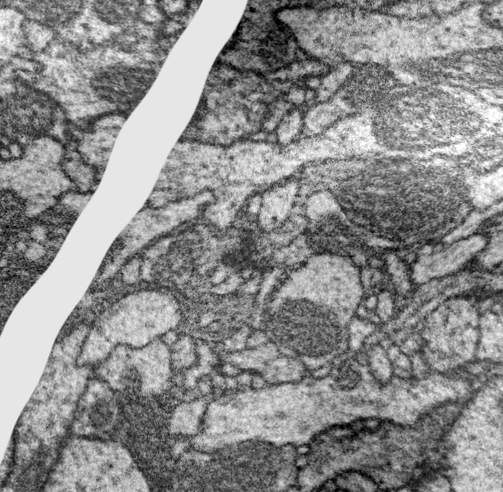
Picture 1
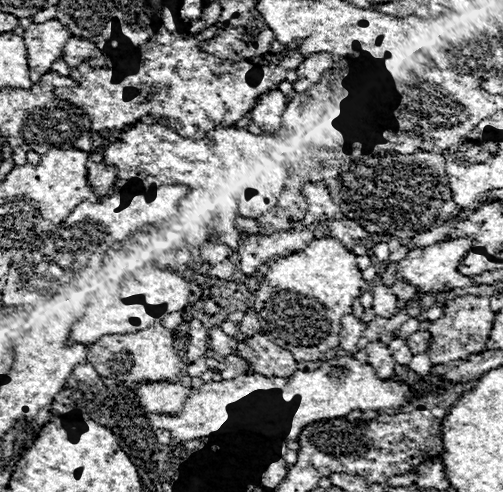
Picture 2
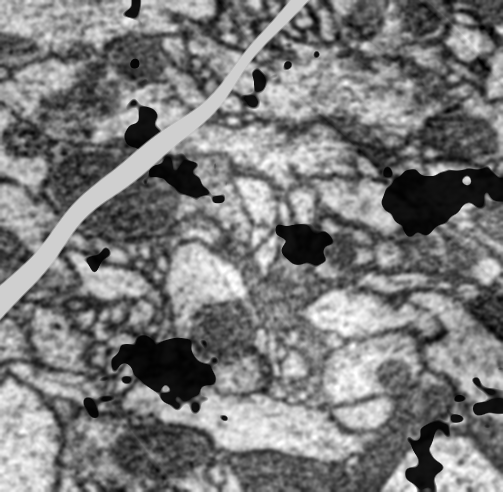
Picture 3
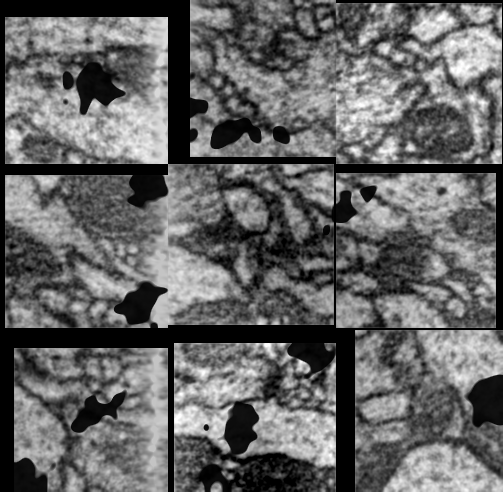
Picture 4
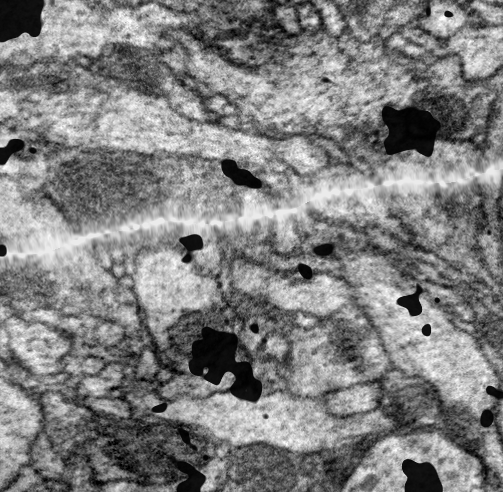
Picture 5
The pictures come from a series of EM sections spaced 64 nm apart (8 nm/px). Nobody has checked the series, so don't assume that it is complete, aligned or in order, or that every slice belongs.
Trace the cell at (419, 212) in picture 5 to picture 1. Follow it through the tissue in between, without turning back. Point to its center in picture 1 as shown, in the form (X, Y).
(5, 196)

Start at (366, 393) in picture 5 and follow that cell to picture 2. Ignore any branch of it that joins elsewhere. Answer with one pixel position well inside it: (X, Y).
(159, 398)

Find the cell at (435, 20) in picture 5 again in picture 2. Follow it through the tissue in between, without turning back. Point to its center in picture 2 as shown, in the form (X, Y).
(45, 40)

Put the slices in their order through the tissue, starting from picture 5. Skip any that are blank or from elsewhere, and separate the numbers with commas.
5, 4, 3, 2, 1

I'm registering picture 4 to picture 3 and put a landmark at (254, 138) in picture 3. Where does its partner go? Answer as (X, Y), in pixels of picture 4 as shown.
(266, 141)

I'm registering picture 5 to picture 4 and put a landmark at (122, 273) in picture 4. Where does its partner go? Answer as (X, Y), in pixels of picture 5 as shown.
(111, 288)

